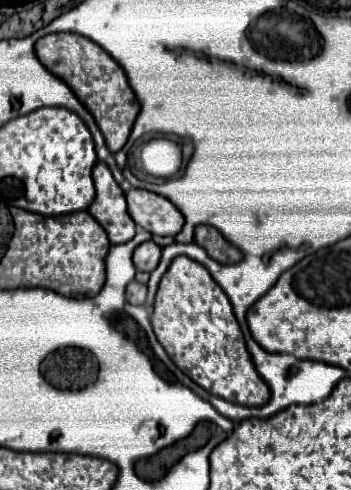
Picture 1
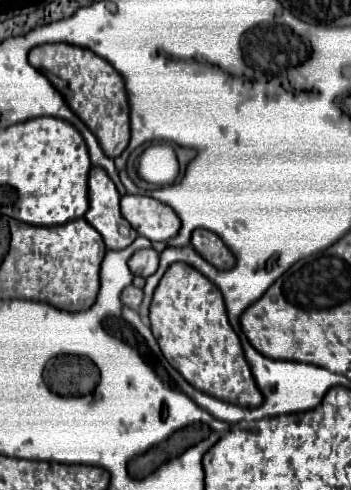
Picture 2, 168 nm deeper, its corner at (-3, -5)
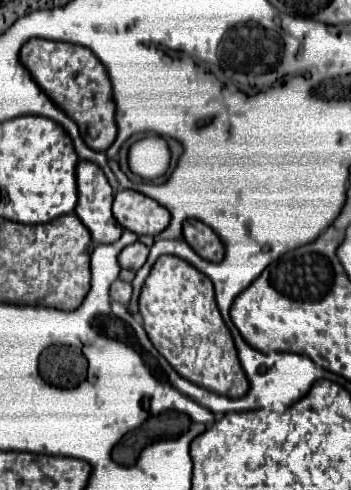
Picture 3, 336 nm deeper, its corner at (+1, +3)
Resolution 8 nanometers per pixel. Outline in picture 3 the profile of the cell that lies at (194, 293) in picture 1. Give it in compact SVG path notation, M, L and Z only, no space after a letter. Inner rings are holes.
M160 256L140 292L140 316L154 348L186 380L230 398L248 392L232 336L220 316L210 278L176 256Z

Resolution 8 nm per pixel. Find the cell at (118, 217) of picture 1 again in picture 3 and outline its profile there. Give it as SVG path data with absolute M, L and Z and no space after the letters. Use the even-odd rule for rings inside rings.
M78 160L76 164L76 182L78 182L78 204L76 216L88 228L96 244L116 242L122 234L122 228L112 216L112 198L114 192L108 184L104 172L90 164L88 160Z

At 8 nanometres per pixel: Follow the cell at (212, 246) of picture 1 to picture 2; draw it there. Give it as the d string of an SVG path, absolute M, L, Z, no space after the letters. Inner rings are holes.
M194 230L192 246L206 262L220 270L230 270L236 264L236 258L230 252L230 248L210 230Z

